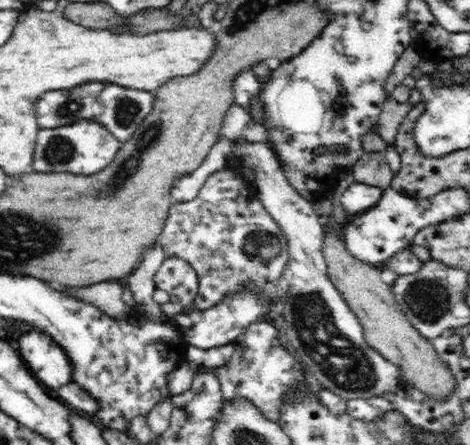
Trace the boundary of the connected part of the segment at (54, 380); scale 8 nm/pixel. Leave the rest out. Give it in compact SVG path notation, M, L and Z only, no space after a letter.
M31 328L18 340L18 353L27 369L45 388L57 391L72 382L72 362L67 352L44 334Z

